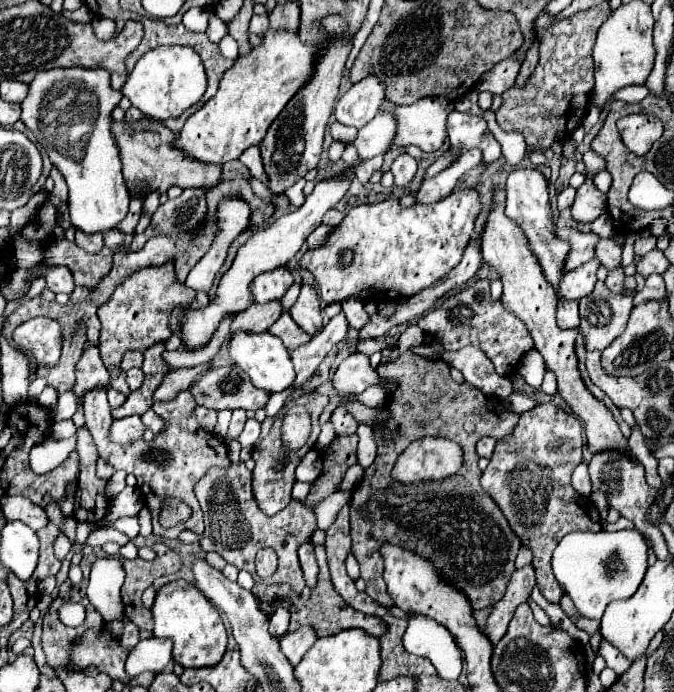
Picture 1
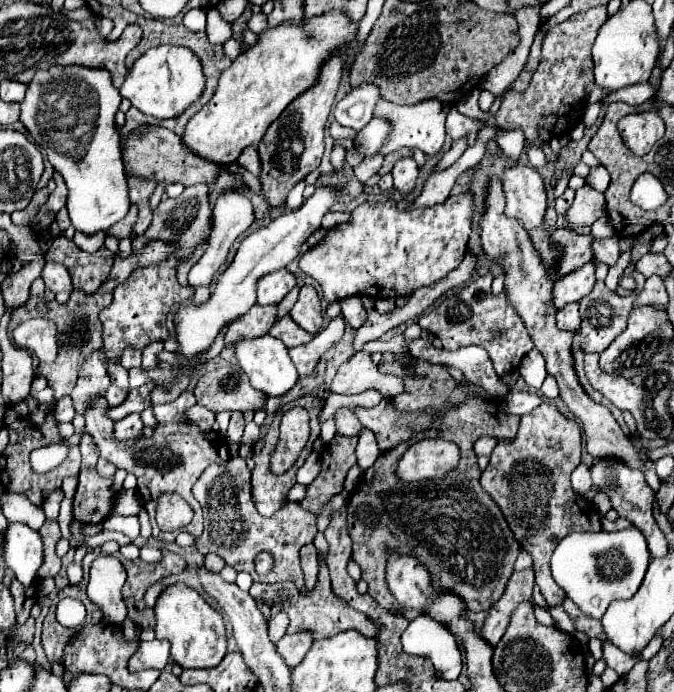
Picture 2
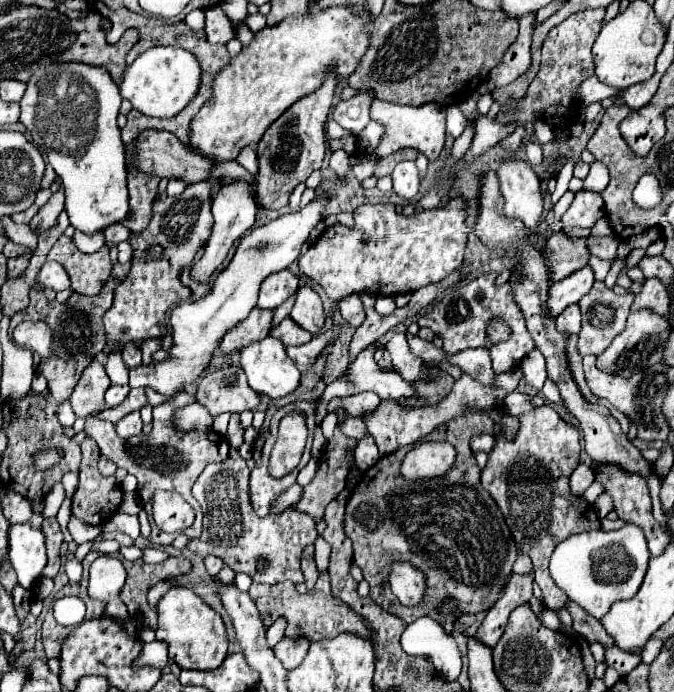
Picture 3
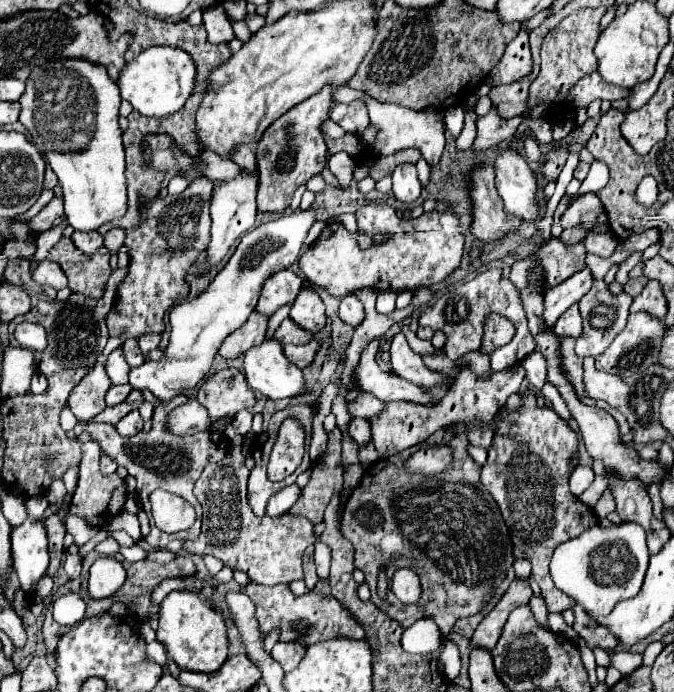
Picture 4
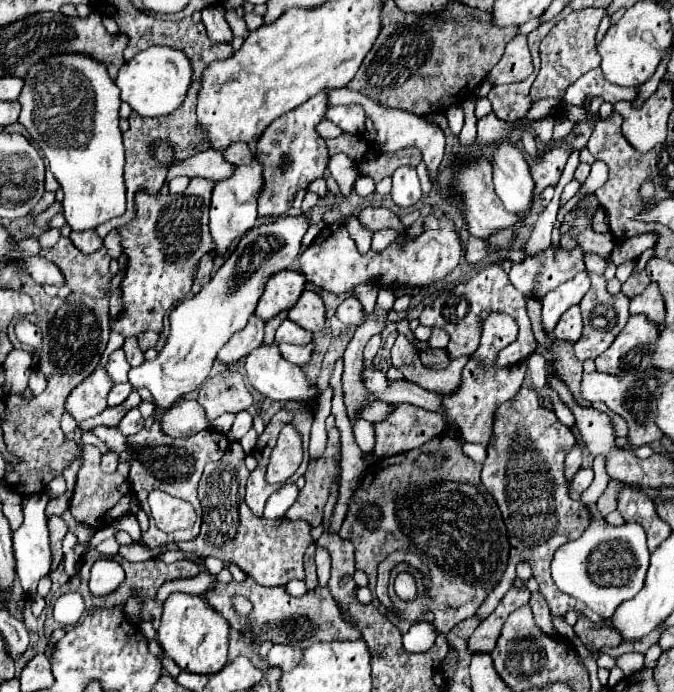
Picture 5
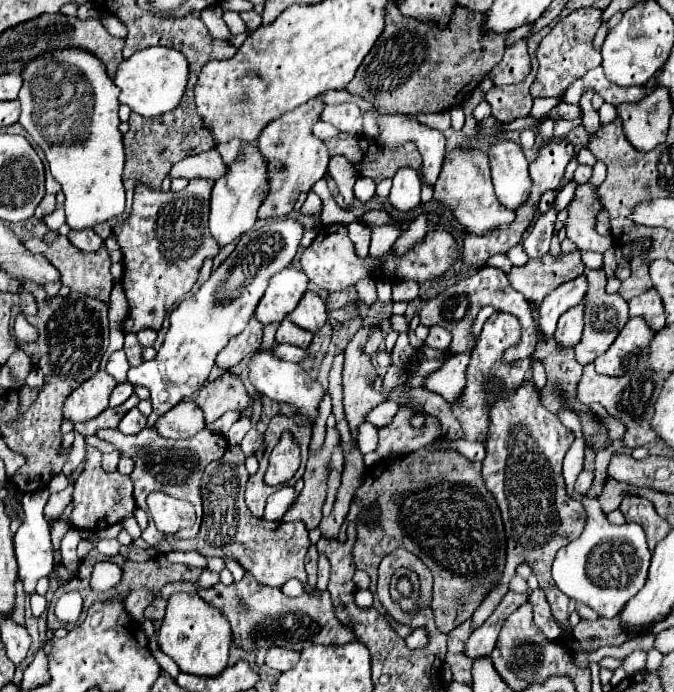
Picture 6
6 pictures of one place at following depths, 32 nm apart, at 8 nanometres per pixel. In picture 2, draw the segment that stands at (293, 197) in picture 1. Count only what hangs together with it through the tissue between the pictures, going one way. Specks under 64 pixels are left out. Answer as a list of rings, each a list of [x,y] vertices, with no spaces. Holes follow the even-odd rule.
[[[298,182],[298,184],[290,190],[290,194],[288,194],[288,208],[296,210],[296,208],[302,206],[302,202],[304,202],[304,198],[302,198],[302,190],[304,190],[304,182]]]

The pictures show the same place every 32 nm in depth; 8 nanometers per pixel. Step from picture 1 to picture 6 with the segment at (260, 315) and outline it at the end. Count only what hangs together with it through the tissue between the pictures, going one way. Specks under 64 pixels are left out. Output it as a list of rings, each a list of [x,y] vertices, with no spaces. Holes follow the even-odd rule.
[[[254,316],[250,318],[248,326],[238,334],[234,336],[218,354],[216,358],[216,364],[222,366],[224,370],[230,370],[232,366],[236,366],[240,360],[244,360],[246,356],[250,356],[254,350],[260,348],[262,344],[262,322],[256,320]]]

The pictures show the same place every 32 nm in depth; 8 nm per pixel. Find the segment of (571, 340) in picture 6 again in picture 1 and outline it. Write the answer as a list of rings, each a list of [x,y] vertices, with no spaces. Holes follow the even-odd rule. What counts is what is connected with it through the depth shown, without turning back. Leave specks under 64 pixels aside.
[[[558,300],[558,326],[560,328],[576,328],[580,322],[578,302],[576,300]]]

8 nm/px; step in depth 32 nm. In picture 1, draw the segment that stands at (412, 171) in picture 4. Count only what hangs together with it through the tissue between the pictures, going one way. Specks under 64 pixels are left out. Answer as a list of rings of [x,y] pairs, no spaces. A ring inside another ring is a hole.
[[[400,154],[396,156],[396,160],[392,162],[392,174],[394,174],[394,182],[398,188],[408,186],[408,182],[414,178],[416,174],[416,160],[410,154]]]

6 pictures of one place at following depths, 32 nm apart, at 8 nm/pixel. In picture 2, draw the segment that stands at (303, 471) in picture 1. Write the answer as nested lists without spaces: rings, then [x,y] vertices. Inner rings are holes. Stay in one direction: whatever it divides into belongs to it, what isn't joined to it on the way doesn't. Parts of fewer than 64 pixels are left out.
[[[312,452],[312,454],[306,458],[304,466],[298,468],[298,482],[310,484],[310,482],[318,476],[318,472],[320,472],[320,458]]]

